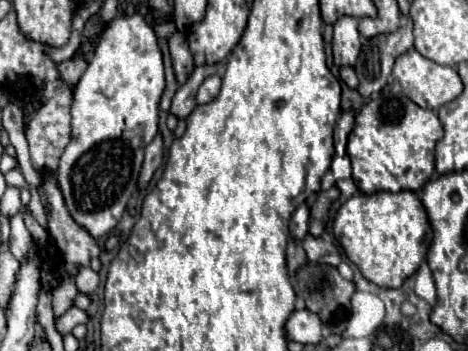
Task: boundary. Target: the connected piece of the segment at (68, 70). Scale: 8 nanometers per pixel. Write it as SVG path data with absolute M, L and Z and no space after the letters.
M73 58L73 60L65 60L65 62L57 64L57 66L59 66L59 70L61 70L61 78L63 78L65 82L69 82L69 84L75 84L75 82L79 82L81 74L85 72L87 62L81 60L81 58Z

